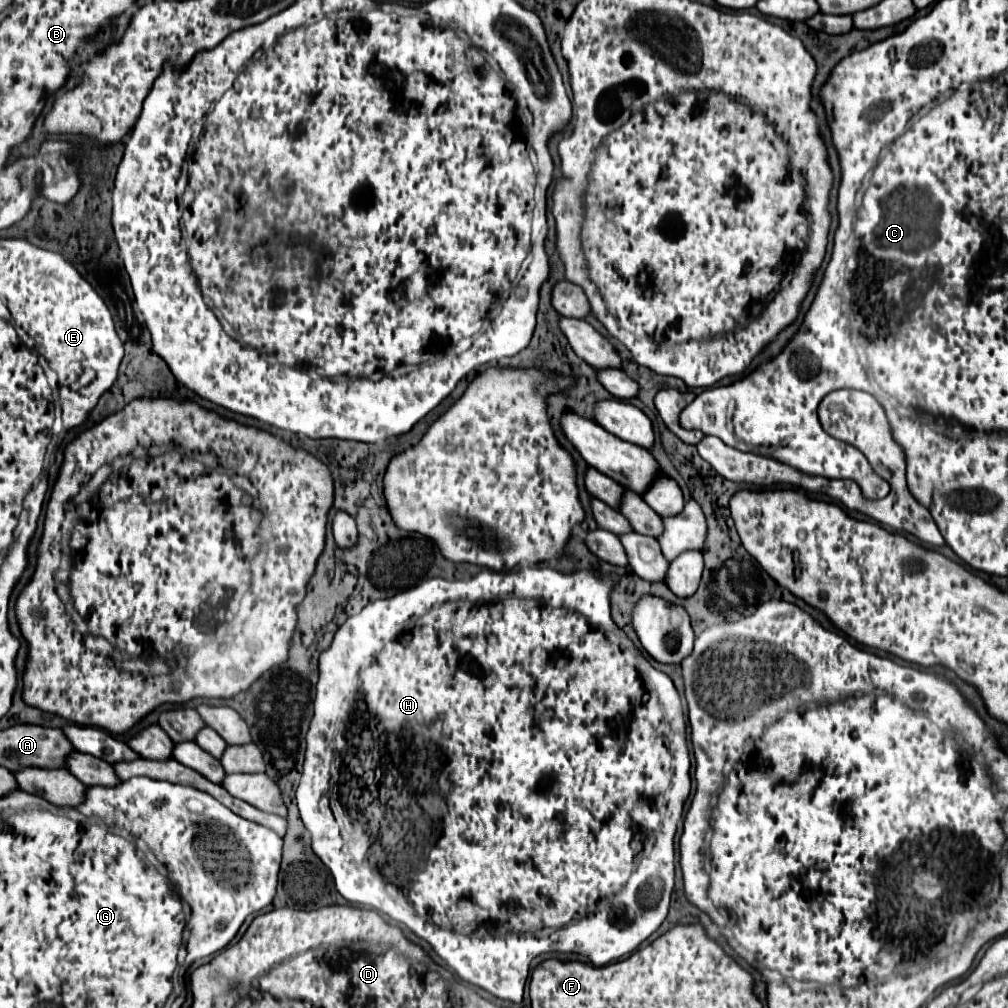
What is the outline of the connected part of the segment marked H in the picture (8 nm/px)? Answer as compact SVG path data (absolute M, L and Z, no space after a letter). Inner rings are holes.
M525 565L519 571L511 571L511 573L495 573L495 571L483 569L475 577L465 579L465 581L447 581L443 577L435 577L435 579L423 581L421 585L417 585L413 589L401 591L401 593L389 597L389 599L371 601L361 613L349 617L339 627L339 631L333 637L331 647L327 651L323 651L321 657L319 657L319 683L317 683L317 695L315 695L315 715L313 715L309 731L305 735L305 741L307 741L307 753L305 755L307 757L305 757L305 765L303 765L301 783L297 787L297 807L299 807L305 829L311 833L313 853L329 867L329 871L335 879L337 891L349 903L373 907L375 911L383 913L391 921L403 923L417 937L425 939L433 947L433 951L447 963L447 967L451 967L459 975L459 979L463 979L471 985L477 985L477 987L489 991L491 995L495 995L499 999L507 999L507 1001L513 1001L513 1003L523 1001L523 991L525 991L525 981L527 981L527 975L529 975L529 965L537 955L543 955L543 953L573 953L573 955L587 957L593 965L599 967L599 965L607 965L611 961L617 961L617 959L633 953L665 921L674 891L673 869L675 867L673 867L673 861L675 861L675 845L673 845L673 839L675 839L677 823L681 821L681 815L683 815L683 803L685 803L685 799L688 798L691 790L690 752L689 748L687 749L687 739L685 739L683 707L681 707L679 693L677 693L673 681L669 679L669 675L655 669L643 657L643 653L633 645L633 641L611 619L609 595L611 595L615 585L617 585L617 575L615 573L595 575L587 569L573 571L573 573L561 573L553 567L531 567L531 565ZM609 719L615 719L615 721L625 719L623 721L625 727L623 727L621 735L613 737L613 731L609 729L607 723L615 723L615 721L609 721Z

